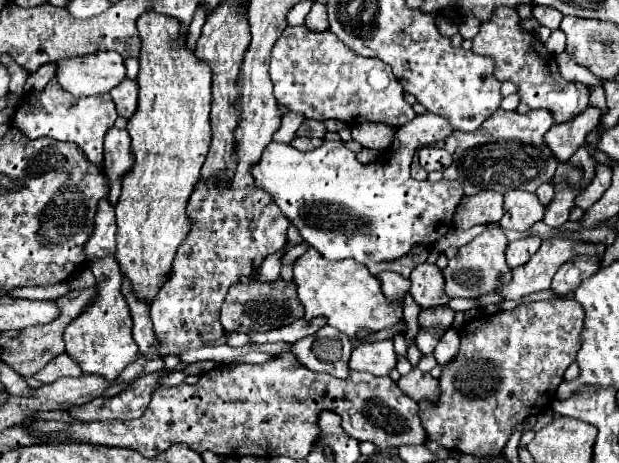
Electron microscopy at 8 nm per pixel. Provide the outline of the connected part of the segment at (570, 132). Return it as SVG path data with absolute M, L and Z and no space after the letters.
M587 108L577 118L565 124L553 124L545 134L545 144L549 144L549 150L559 162L569 162L571 154L583 146L589 132L595 130L599 124L599 110Z

